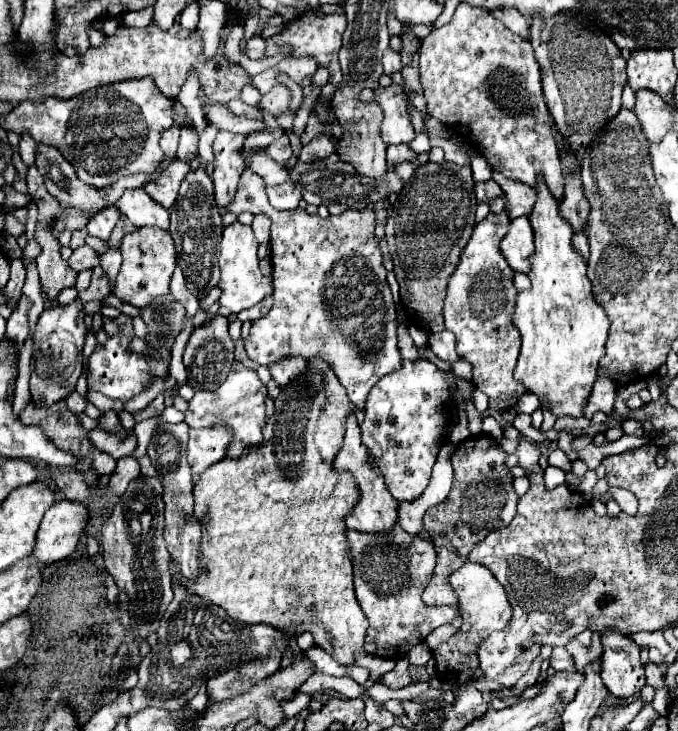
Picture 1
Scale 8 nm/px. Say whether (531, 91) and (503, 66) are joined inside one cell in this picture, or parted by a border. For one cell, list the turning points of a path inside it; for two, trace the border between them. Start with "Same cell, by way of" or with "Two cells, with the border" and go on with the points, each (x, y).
Same cell, by way of (512, 84)

